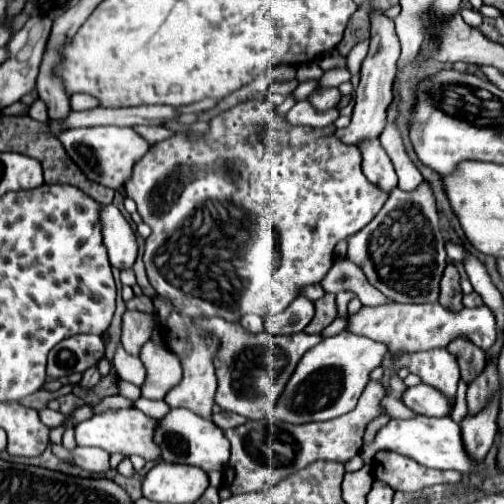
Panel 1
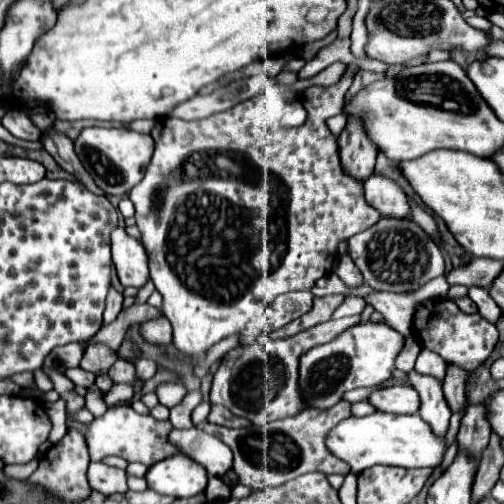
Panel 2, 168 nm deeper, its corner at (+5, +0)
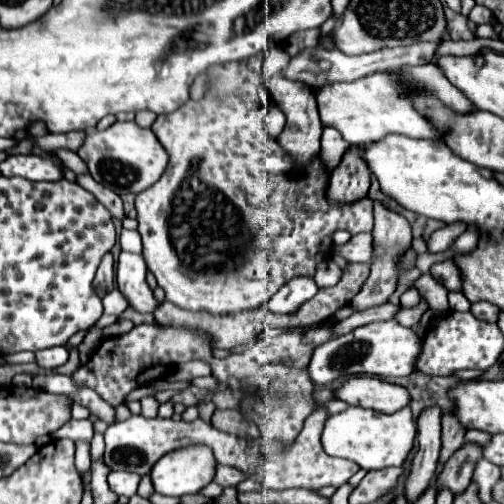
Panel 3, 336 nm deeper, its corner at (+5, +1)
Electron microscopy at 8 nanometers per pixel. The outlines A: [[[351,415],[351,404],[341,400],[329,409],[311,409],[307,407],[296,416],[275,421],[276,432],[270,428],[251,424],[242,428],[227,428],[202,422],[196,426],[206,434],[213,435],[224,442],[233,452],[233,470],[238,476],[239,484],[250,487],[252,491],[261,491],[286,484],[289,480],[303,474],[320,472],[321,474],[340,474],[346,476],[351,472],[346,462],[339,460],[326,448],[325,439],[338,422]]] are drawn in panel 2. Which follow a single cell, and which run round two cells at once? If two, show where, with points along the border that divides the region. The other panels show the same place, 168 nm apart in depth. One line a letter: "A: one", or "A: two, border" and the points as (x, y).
A: one

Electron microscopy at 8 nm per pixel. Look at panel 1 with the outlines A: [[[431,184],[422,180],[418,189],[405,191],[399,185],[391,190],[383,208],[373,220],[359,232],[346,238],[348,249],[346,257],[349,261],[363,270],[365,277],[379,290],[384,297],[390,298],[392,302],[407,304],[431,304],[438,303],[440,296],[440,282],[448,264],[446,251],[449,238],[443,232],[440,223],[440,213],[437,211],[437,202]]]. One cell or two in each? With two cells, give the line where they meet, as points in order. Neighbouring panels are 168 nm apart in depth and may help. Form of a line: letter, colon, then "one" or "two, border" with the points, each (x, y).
A: one

